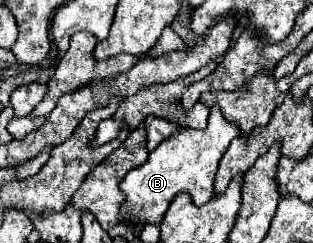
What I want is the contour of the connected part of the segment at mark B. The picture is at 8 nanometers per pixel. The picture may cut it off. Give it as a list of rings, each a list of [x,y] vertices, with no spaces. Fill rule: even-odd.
[[[214,107],[208,119],[208,127],[204,131],[198,129],[184,129],[168,139],[164,139],[150,155],[144,165],[132,169],[120,183],[120,189],[126,193],[126,201],[122,205],[122,217],[134,223],[162,223],[162,215],[166,213],[168,205],[180,191],[188,191],[194,205],[204,205],[214,197],[214,177],[222,155],[226,153],[230,141],[240,137],[242,131],[238,125],[224,119],[220,107]]]

